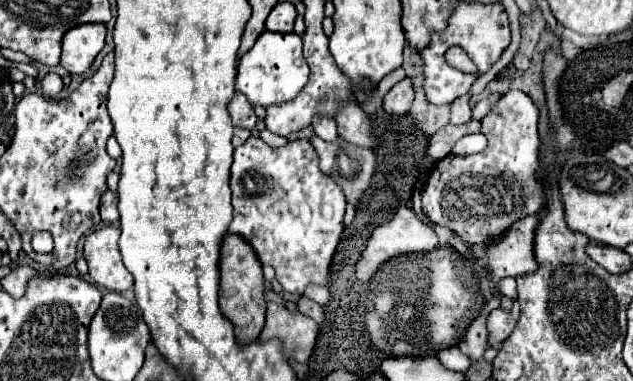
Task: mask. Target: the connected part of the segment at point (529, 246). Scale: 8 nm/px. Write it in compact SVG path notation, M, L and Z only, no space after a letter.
M525 217L525 221L517 221L505 241L501 245L493 245L487 251L487 265L491 267L489 285L497 285L503 277L519 277L525 273L533 273L539 265L535 259L535 231L541 223L541 217Z

